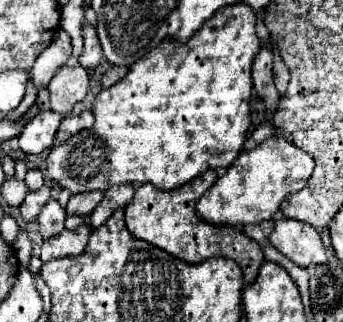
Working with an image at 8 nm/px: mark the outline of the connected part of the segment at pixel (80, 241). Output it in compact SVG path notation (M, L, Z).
M83 223L73 231L63 231L57 237L49 239L43 243L41 249L41 261L51 261L59 257L69 257L69 255L79 255L87 247L87 239L91 235L91 225Z

